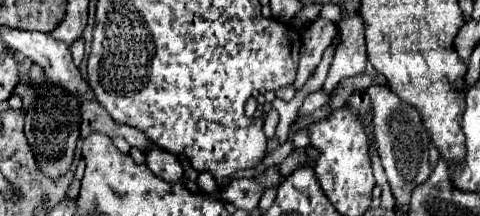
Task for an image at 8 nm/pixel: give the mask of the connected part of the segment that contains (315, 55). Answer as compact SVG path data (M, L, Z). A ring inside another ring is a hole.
M316 18L312 24L306 26L306 30L302 34L298 78L296 78L296 82L293 84L295 91L299 91L306 84L306 80L310 78L314 68L320 64L324 50L328 46L332 46L336 36L338 36L338 26L332 20Z

